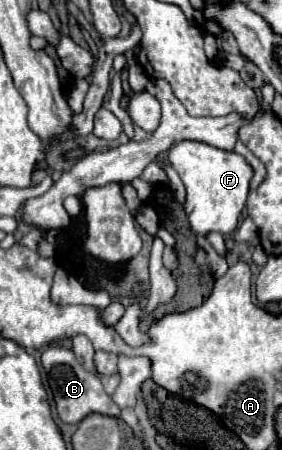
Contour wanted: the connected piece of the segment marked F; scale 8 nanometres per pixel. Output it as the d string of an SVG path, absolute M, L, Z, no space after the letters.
M180 141L172 145L168 151L168 161L178 171L186 187L184 211L188 215L190 229L196 235L206 235L208 231L218 231L222 235L232 233L238 227L238 219L250 193L254 169L248 165L248 161L234 151L216 149L200 141Z

